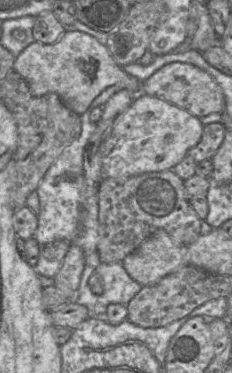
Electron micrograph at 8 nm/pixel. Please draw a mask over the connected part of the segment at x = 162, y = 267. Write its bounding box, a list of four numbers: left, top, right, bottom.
[122,229,189,287]

